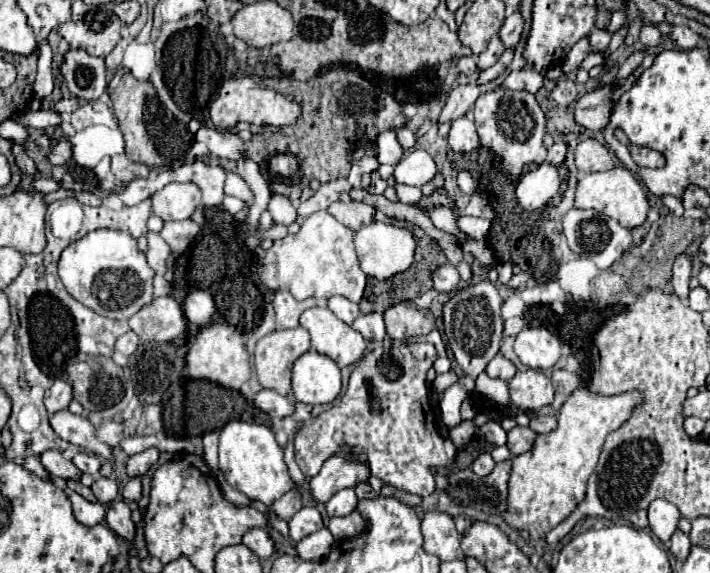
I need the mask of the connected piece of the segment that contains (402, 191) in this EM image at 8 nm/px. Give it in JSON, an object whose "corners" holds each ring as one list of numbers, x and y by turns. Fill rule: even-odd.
{"corners":[[396,183,394,189,396,189,398,199,400,199,402,203,406,203,406,205,418,205,418,201,420,201,420,197,422,197,422,191,420,191,418,187,408,187,408,185]]}

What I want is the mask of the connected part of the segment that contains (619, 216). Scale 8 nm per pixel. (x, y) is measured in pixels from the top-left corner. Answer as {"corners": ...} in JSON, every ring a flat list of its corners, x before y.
{"corners":[[616,165,616,167,612,167,608,171,602,171,602,173,588,173,588,175,580,177,578,187,576,187,574,207,578,207,578,209,592,209,596,213,608,215,608,217,616,219,626,229,634,229,634,227,642,225,646,221,646,213,650,209,642,185,622,165]]}

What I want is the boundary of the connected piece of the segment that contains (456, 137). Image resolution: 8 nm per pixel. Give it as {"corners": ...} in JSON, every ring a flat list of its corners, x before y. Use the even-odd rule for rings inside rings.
{"corners":[[470,113,452,121,448,143,450,143,452,151,456,151,456,153,470,153,480,147,480,139,478,139,474,119]]}

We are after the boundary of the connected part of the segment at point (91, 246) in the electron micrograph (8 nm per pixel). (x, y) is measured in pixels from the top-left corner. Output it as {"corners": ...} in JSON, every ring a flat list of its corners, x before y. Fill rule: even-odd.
{"corners":[[96,229,70,243,60,255,58,275,76,301,102,317,130,319,134,313,154,301,154,269,148,267,146,255,138,249,136,239,124,231]]}

